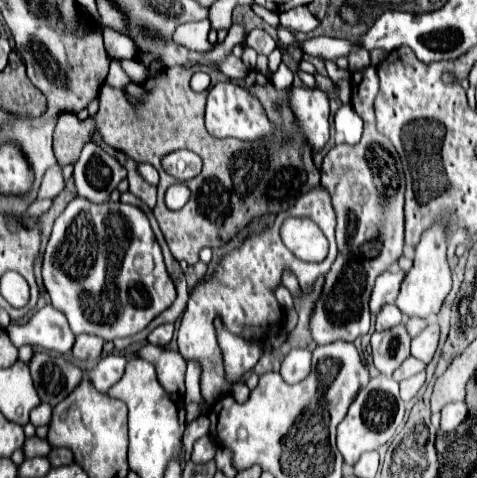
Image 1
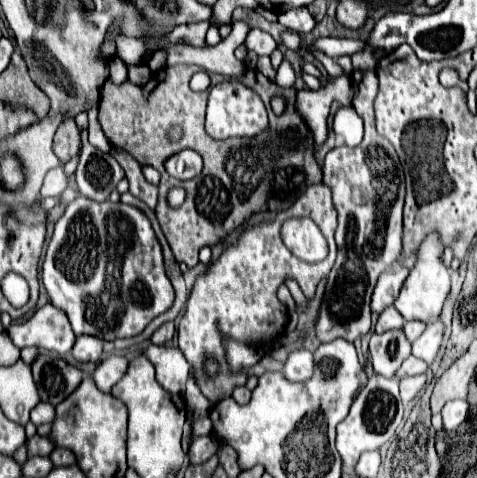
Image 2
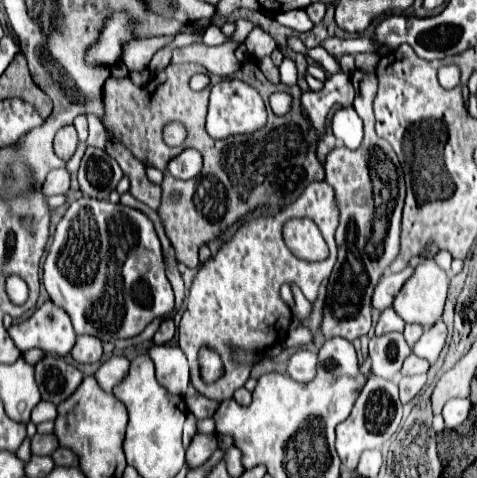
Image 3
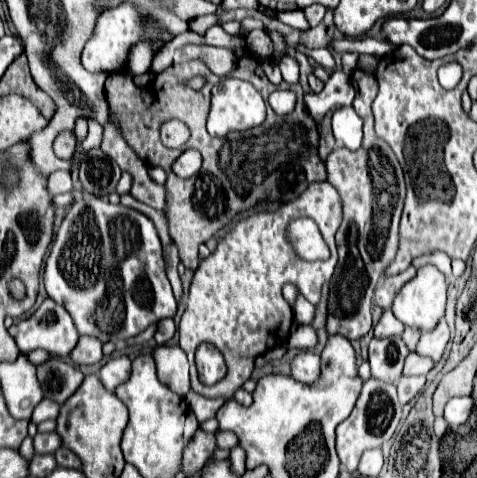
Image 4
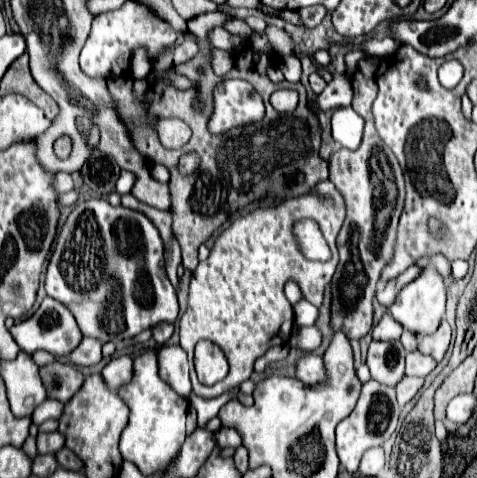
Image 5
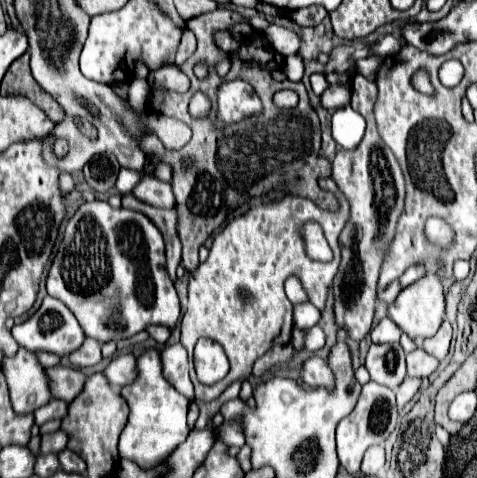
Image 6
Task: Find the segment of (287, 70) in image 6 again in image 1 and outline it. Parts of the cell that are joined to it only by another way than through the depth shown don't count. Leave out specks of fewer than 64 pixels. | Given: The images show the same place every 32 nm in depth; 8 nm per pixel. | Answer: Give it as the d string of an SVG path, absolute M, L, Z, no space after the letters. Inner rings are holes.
M282 62L280 64L280 68L272 74L272 84L274 84L274 88L276 90L284 90L284 88L288 88L290 84L292 84L292 78L294 78L294 74L288 70L288 66Z

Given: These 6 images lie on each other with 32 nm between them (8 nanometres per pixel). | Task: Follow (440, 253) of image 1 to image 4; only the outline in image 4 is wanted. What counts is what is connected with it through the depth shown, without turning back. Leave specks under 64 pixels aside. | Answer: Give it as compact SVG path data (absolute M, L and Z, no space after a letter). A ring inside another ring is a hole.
M420 266L416 276L396 294L392 312L406 326L416 326L424 332L434 330L444 316L446 288L446 276L436 266Z

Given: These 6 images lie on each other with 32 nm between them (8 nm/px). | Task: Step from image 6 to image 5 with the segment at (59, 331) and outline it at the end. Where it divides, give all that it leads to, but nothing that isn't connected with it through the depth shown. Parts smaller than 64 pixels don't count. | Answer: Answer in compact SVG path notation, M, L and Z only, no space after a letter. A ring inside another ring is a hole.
M44 298L42 306L28 320L14 324L10 334L16 340L16 344L20 346L20 350L24 350L28 354L32 354L36 350L46 350L54 356L68 356L82 340L82 334L78 330L74 316L70 314L70 310L64 304L56 302L54 298Z

